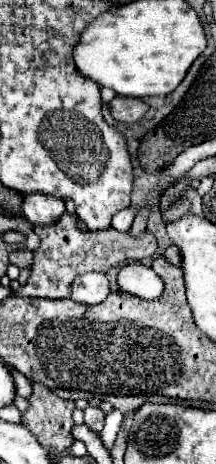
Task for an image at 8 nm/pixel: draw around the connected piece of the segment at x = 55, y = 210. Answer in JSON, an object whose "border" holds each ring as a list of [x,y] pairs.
{"border":[[[32,192],[26,194],[22,200],[22,214],[36,226],[36,224],[52,224],[56,222],[62,212],[66,211],[64,200],[42,194],[42,192]]]}

